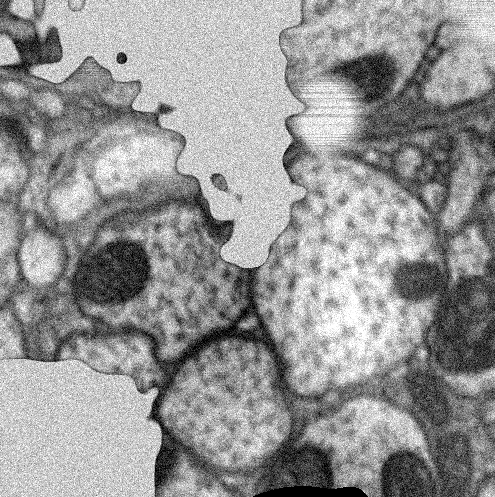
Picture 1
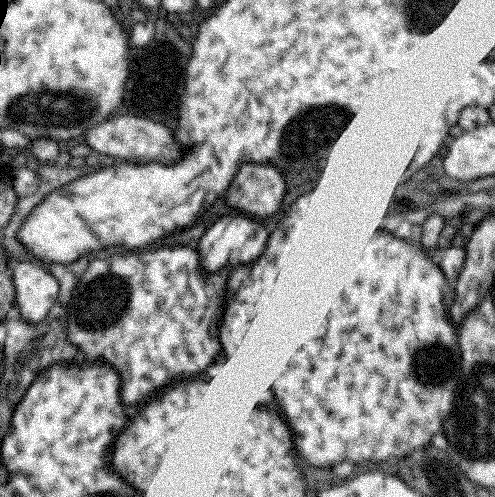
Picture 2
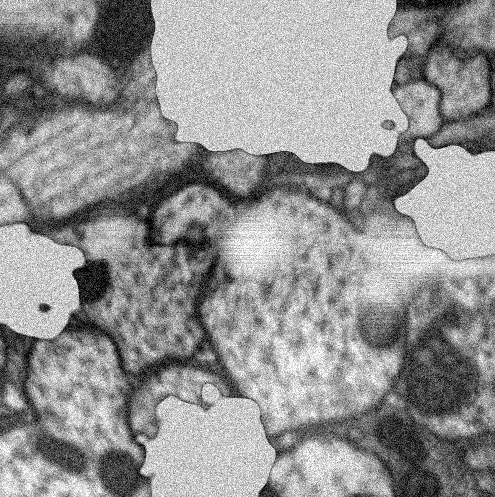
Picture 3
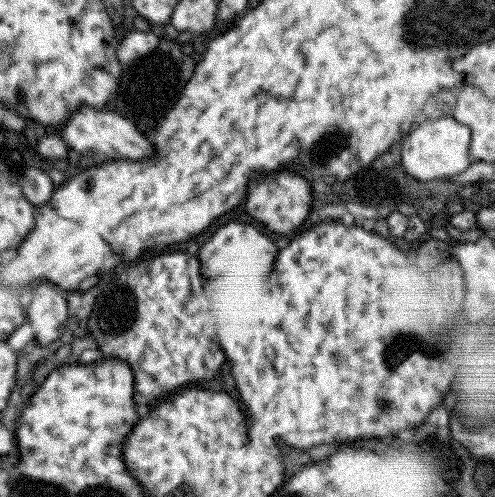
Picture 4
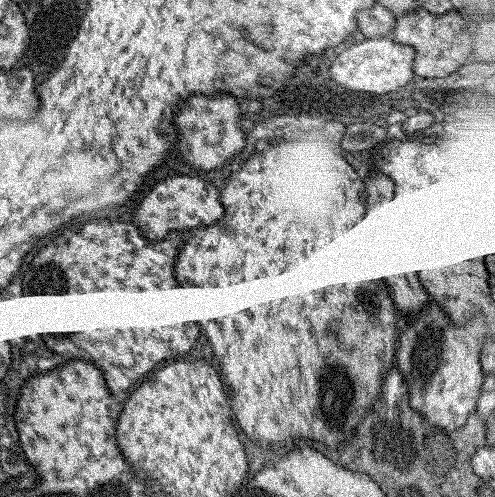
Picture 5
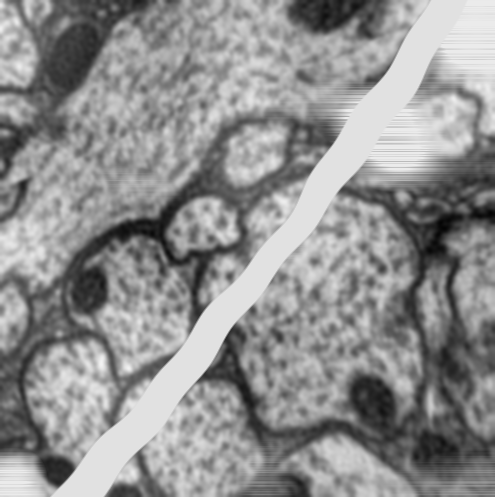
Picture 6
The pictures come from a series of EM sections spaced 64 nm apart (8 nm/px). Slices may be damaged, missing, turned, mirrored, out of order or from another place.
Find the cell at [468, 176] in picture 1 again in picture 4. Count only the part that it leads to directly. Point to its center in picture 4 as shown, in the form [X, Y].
[447, 280]

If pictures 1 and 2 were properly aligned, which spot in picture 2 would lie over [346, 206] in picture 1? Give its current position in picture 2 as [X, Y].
[379, 293]

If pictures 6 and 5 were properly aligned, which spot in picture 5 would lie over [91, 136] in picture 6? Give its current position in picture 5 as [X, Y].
[68, 115]

